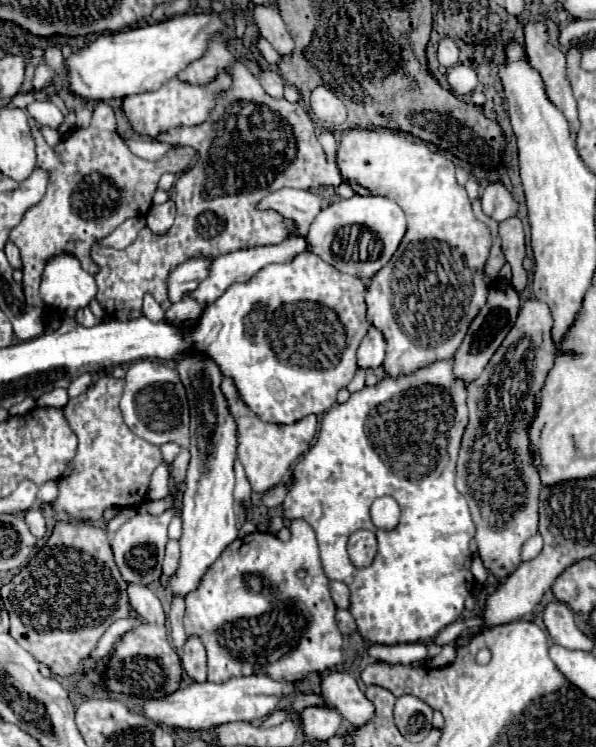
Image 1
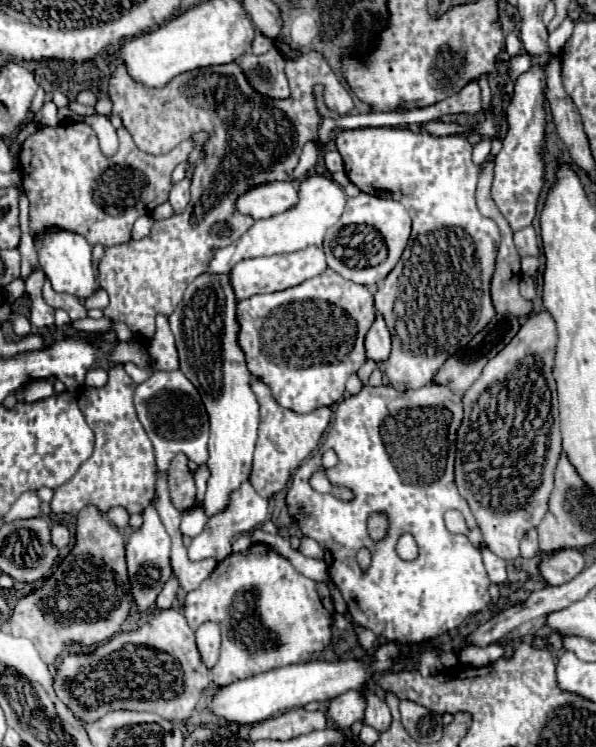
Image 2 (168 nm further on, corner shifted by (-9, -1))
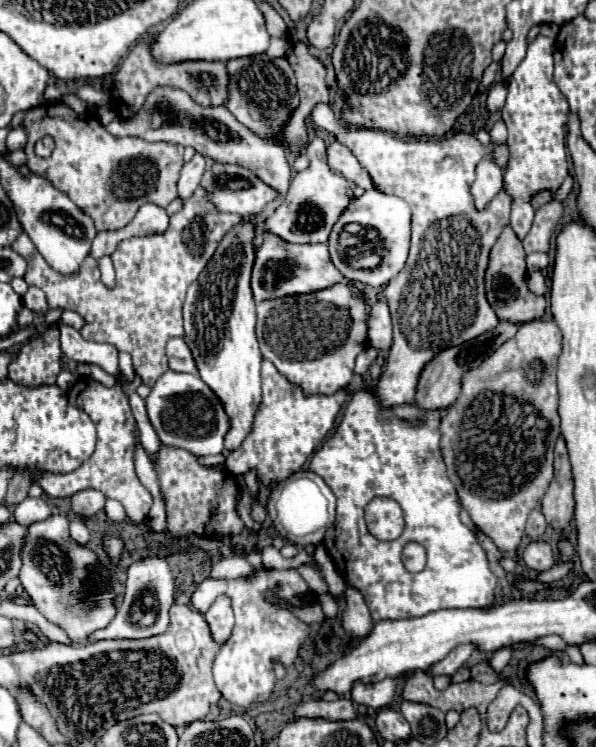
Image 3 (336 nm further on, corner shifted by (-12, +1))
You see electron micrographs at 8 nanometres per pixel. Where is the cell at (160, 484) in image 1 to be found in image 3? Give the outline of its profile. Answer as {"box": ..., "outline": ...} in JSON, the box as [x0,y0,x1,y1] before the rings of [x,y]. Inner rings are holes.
{"box":[146,371,228,457],"outline":[[[166,371],[146,397],[146,411],[162,445],[186,449],[196,457],[218,455],[224,451],[222,441],[228,431],[228,417],[220,399],[216,399],[216,395],[198,375]]]}

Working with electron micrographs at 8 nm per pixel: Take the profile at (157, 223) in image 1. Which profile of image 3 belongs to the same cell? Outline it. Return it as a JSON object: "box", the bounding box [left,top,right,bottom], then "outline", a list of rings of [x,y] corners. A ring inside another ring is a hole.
{"box":[178,153,206,201],"outline":[[[196,153],[194,159],[182,167],[182,173],[178,179],[178,197],[182,201],[190,199],[192,193],[196,191],[196,187],[200,185],[202,175],[204,175],[204,167],[206,167],[206,161],[200,153]]]}

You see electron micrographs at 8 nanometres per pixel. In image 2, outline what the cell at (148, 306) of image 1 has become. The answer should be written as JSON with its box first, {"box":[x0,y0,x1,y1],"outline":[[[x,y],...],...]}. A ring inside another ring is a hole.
{"box":[147,317,179,371],"outline":[[[157,317],[157,333],[153,341],[149,341],[147,347],[149,357],[153,359],[153,367],[161,371],[175,371],[179,369],[179,359],[177,359],[177,349],[175,349],[175,339],[169,329],[169,323],[165,317]]]}

